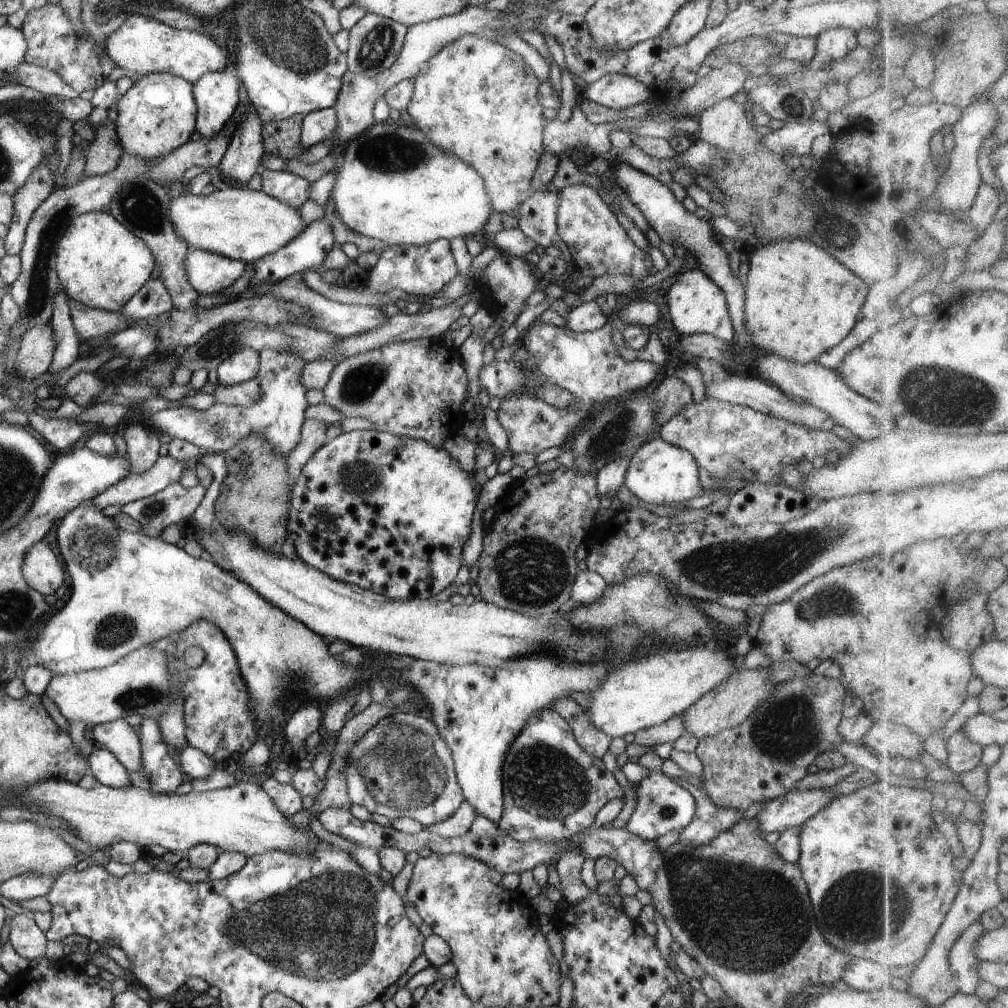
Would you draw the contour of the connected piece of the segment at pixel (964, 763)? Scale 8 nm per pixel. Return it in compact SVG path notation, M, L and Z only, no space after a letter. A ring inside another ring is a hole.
M960 729L954 734L947 746L950 750L949 767L960 776L975 770L983 763L986 747L980 742L974 743L964 730Z

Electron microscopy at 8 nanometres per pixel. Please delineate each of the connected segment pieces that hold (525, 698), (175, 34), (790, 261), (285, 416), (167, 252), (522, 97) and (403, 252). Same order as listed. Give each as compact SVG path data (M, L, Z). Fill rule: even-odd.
M540 651L506 661L499 667L483 667L476 663L467 665L438 664L434 661L415 659L402 669L400 682L414 690L414 697L424 699L431 710L431 720L438 729L440 738L450 748L454 760L455 775L463 792L463 797L482 816L495 824L501 819L503 805L504 759L509 753L515 738L522 732L526 721L539 710L548 709L558 699L572 698L573 692L593 693L602 684L607 672L623 663L629 663L630 657L592 657L585 663L565 659L558 655L543 655Z
M128 15L123 24L108 36L105 53L116 67L124 69L125 72L138 75L169 73L182 76L192 84L206 72L222 72L229 69L229 54L209 36L192 30L174 29L154 18L140 15Z
M806 239L780 240L750 253L750 271L744 282L744 326L756 349L780 356L796 364L814 362L824 352L840 344L858 321L871 287L873 272L869 276L856 276L832 257Z
M276 349L259 350L259 369L255 380L259 384L259 399L251 405L212 405L205 411L191 407L179 407L160 410L156 414L139 414L143 422L152 430L159 432L163 438L177 438L208 449L214 453L224 454L240 439L252 431L262 433L272 443L276 452L286 454L300 440L301 428L305 421L304 412L309 404L306 398L307 388L301 383L301 370L307 363L296 351L277 351Z
M136 178L134 182L126 182L112 198L110 206L110 215L114 216L120 224L128 228L137 238L144 240L144 243L150 248L155 264L160 266L160 280L164 282L164 286L168 288L170 297L175 306L175 309L189 311L207 311L200 309L196 304L196 299L199 297L198 292L194 290L191 282L188 282L185 258L188 251L191 249L188 243L179 237L179 234L174 230L172 222L168 220L168 202L169 190L165 186L160 186L152 180L142 180Z
M462 34L426 60L413 80L414 96L406 108L413 124L434 144L465 160L482 175L493 211L513 214L513 210L533 193L530 181L543 152L544 106L538 102L541 83L534 71L520 54L508 47L490 42L484 36Z
M438 239L423 245L388 245L378 258L378 262L370 268L368 284L364 287L374 292L387 292L390 289L400 289L416 296L432 296L438 294L458 275L454 260L451 241Z

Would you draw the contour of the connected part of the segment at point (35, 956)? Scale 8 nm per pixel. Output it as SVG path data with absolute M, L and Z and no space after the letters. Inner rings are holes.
M22 912L12 918L9 943L19 957L34 963L44 957L46 950L46 937L44 932L36 926L31 912Z

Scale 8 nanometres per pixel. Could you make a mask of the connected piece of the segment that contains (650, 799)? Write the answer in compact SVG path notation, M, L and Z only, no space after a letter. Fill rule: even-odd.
M651 771L637 784L636 798L635 810L626 828L646 840L656 841L668 832L687 828L695 818L697 807L692 794L660 771Z

